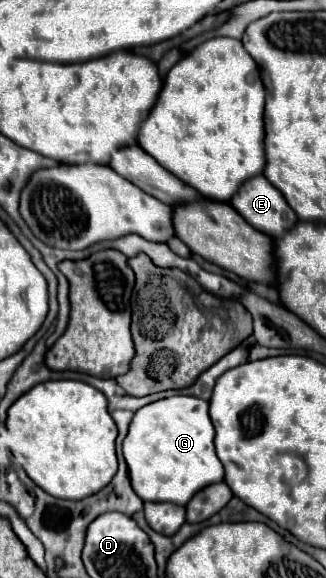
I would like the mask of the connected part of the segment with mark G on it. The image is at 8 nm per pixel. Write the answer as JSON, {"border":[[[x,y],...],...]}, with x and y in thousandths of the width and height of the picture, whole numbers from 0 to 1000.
{"border":[[[525,685],[439,702],[414,713],[396,751],[377,765],[377,789],[396,806],[402,841],[445,869],[531,869],[567,875],[610,848],[684,834],[684,803],[672,799],[653,772],[653,734],[635,716],[641,699],[598,685]]]}

